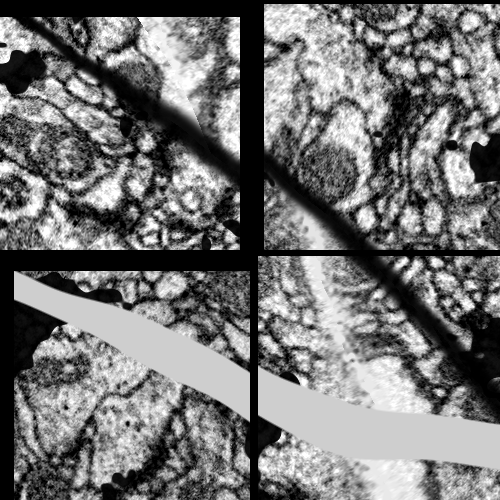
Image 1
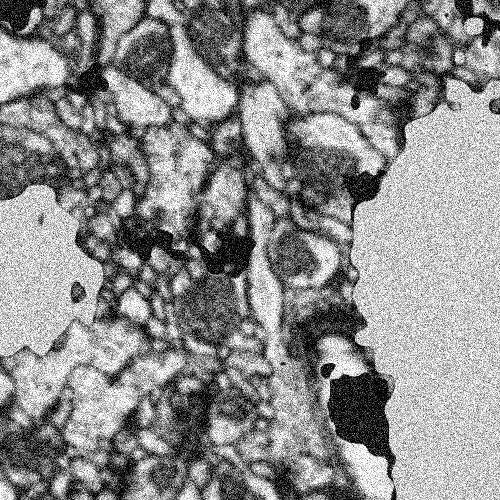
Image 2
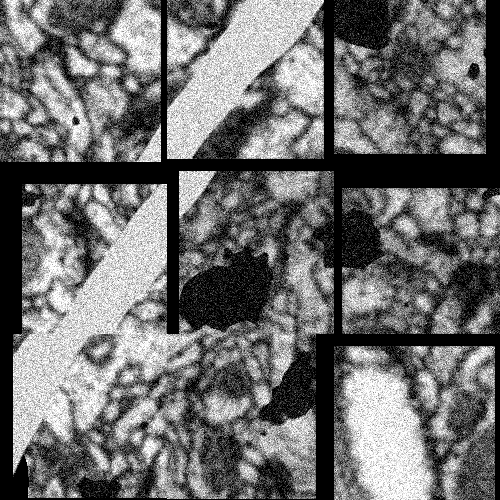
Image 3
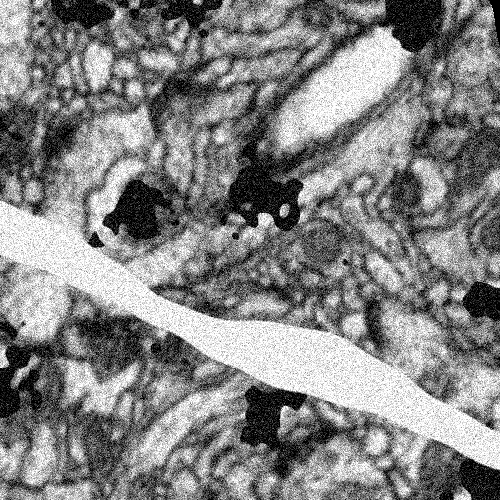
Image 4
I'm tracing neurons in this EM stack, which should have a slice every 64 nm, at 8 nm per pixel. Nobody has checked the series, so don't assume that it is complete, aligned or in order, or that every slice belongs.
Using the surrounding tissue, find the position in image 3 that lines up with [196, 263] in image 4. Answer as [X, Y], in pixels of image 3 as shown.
[309, 212]

